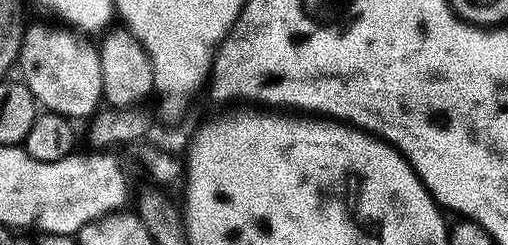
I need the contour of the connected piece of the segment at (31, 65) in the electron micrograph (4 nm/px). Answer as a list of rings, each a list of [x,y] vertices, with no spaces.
[[[29,29],[21,44],[18,70],[24,73],[22,81],[45,111],[69,120],[88,120],[102,106],[102,64],[95,45],[78,42],[73,33],[67,33]]]

